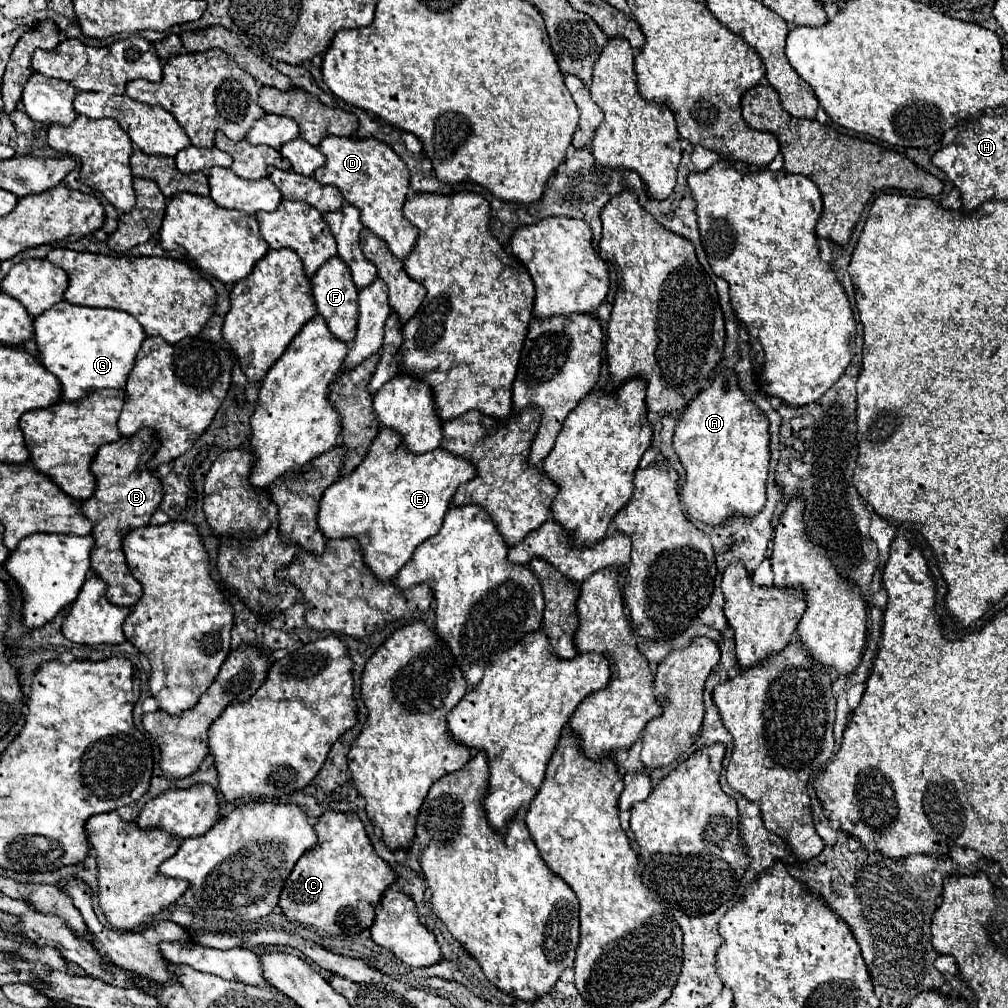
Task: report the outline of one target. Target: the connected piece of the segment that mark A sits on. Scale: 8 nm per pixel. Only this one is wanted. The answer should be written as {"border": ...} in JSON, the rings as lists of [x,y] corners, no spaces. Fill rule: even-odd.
{"border":[[[731,371],[715,375],[713,383],[703,389],[691,405],[683,411],[675,425],[673,449],[685,469],[685,483],[681,485],[681,505],[697,521],[719,527],[731,517],[755,517],[765,505],[765,485],[769,469],[769,421],[759,409],[743,395],[737,385],[737,377]]]}

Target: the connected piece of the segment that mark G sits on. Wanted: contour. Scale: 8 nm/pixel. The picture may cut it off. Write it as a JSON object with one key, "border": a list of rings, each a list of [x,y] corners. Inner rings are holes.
{"border":[[[59,301],[33,321],[41,363],[59,379],[61,399],[75,401],[97,389],[123,389],[145,331],[125,311],[81,307]]]}

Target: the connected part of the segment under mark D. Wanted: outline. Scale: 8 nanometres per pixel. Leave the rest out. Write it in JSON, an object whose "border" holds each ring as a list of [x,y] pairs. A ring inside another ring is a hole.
{"border":[[[325,137],[319,149],[327,157],[327,163],[313,173],[315,181],[337,187],[345,201],[361,211],[361,223],[383,239],[397,259],[407,259],[415,247],[417,229],[403,217],[403,203],[409,193],[409,171],[401,157],[377,139]]]}

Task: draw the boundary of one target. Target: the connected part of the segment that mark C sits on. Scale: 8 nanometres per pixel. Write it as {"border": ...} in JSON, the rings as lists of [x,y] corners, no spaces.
{"border":[[[327,811],[319,817],[315,833],[323,843],[297,861],[287,885],[283,885],[279,907],[289,921],[323,929],[329,935],[357,935],[373,925],[375,905],[395,881],[395,873],[373,851],[357,815]]]}

